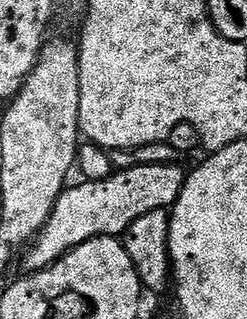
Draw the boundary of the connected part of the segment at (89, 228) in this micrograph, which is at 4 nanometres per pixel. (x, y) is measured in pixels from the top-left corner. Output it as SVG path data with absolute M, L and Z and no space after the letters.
M180 163L137 165L127 169L118 168L112 176L102 180L82 179L81 184L70 183L59 194L51 218L24 253L24 271L29 274L42 272L91 238L124 237L131 222L143 218L143 214L151 214L151 210L172 209L185 185L187 172L181 167Z

